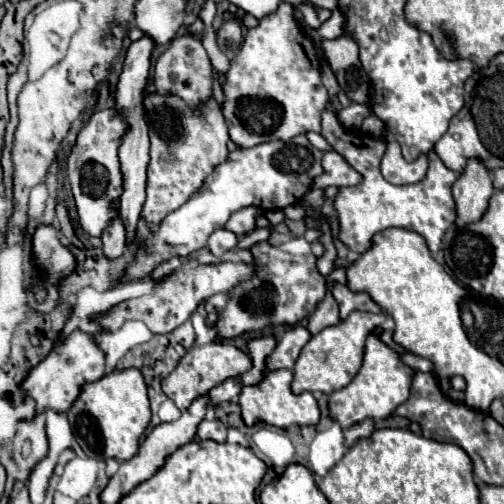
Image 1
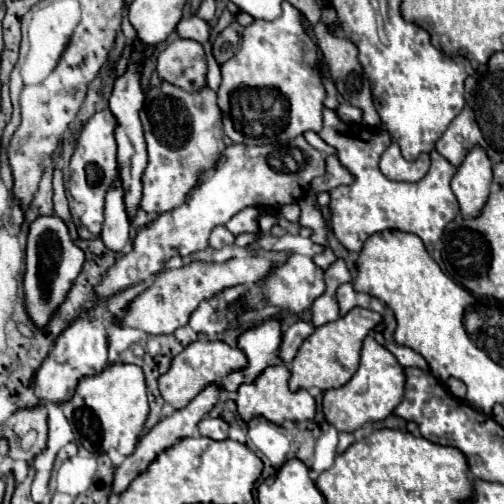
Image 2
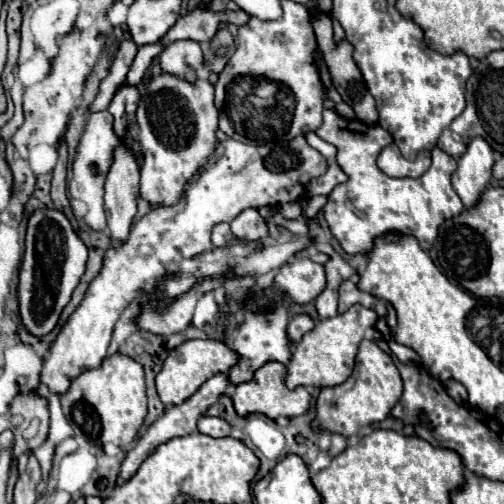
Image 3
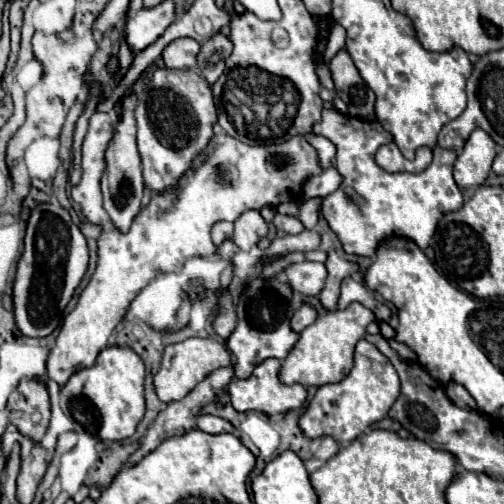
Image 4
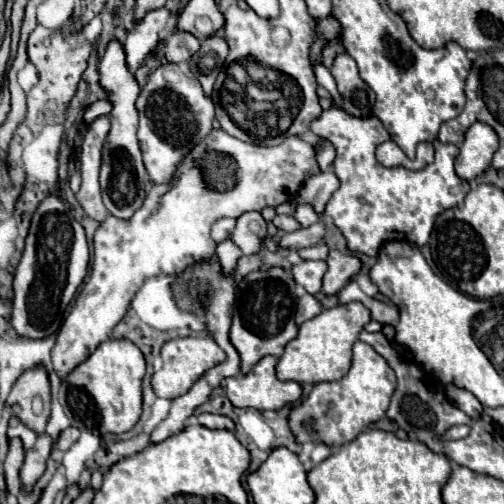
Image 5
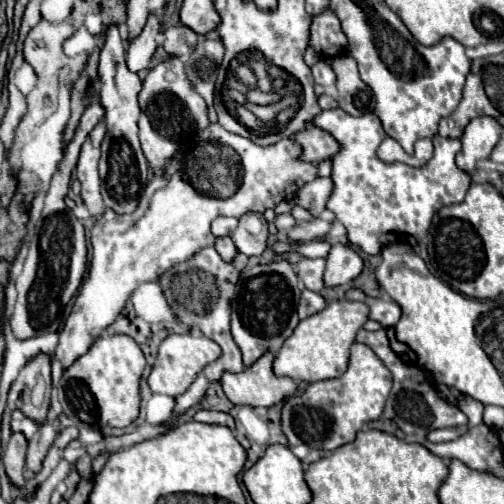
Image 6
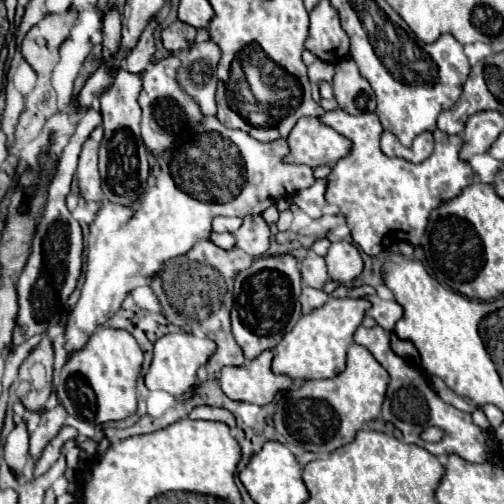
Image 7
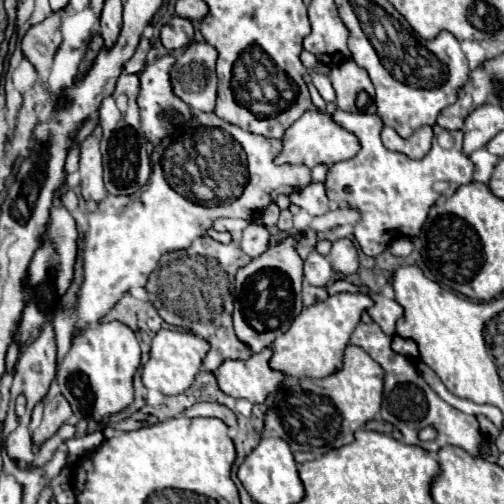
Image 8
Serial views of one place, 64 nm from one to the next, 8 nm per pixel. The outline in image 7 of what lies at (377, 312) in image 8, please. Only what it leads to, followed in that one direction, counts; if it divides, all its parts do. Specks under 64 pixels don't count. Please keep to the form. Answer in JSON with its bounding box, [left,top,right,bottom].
[366,296,402,332]

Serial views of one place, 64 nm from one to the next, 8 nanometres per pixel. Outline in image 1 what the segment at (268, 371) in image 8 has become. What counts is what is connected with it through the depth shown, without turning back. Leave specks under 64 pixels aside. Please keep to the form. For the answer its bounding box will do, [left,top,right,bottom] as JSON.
[240,370,320,428]

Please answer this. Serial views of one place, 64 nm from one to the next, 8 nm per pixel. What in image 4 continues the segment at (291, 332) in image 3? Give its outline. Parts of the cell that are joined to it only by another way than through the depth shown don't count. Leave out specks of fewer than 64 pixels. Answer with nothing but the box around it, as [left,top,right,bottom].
[290,304,316,334]

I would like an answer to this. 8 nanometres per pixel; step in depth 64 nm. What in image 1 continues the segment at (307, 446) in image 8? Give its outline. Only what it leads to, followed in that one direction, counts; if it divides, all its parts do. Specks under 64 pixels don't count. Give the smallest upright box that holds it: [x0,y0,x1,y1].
[330,334,416,428]

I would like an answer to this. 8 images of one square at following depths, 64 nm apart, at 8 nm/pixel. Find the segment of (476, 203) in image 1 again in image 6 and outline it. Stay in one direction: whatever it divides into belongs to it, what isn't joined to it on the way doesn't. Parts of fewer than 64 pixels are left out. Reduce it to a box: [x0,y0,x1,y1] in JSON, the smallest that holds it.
[456,116,502,174]

